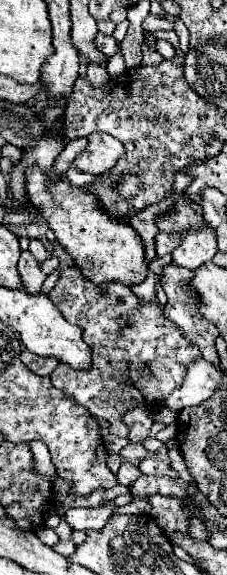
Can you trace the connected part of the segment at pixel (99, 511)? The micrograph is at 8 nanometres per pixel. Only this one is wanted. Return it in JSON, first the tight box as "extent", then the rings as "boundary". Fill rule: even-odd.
{"extent":[66,495,132,531],"boundary":[[[120,495],[114,501],[96,507],[96,509],[68,509],[66,511],[66,523],[76,531],[100,531],[110,519],[112,511],[120,505],[128,505],[132,501],[132,495]]]}

